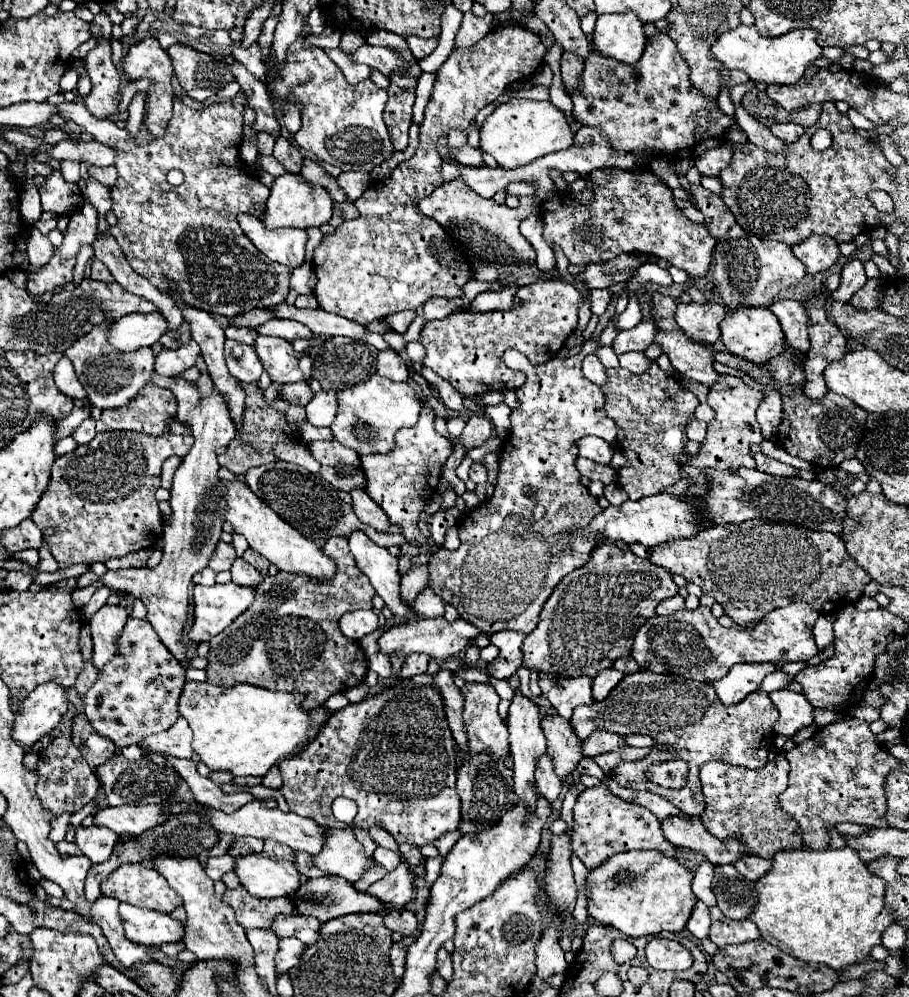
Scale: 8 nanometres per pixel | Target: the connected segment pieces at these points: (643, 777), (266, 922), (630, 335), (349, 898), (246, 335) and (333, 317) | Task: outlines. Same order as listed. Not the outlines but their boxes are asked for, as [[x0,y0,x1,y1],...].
[[569,672,779,816],[223,886,299,928],[613,318,659,354],[291,876,383,922],[225,328,257,344],[273,304,369,340]]

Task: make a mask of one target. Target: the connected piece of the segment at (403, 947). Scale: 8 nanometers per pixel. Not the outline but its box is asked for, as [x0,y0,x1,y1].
[391,936,415,980]

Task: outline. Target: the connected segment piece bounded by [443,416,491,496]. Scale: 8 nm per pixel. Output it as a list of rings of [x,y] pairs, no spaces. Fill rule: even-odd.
[[[471,416],[463,428],[463,434],[453,444],[453,453],[443,467],[443,478],[447,478],[458,496],[466,491],[465,482],[461,482],[456,475],[456,468],[465,458],[467,452],[477,446],[483,446],[491,438],[491,422],[485,416]]]

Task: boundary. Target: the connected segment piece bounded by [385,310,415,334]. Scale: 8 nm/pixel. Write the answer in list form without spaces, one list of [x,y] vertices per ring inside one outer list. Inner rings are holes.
[[[409,310],[409,312],[399,312],[399,314],[391,314],[391,316],[387,316],[385,318],[385,322],[389,322],[389,326],[393,328],[393,330],[397,330],[397,332],[405,332],[407,330],[407,326],[413,322],[413,318],[415,318],[415,314]]]

